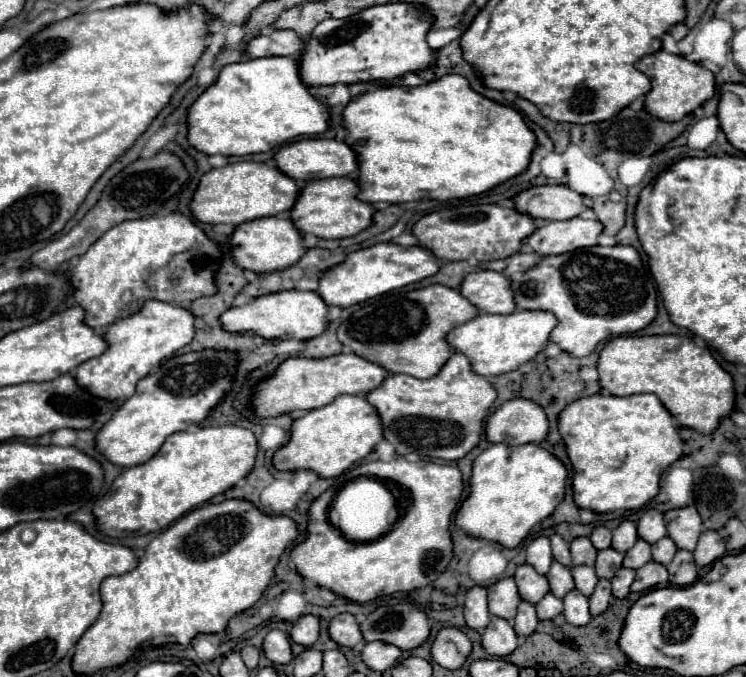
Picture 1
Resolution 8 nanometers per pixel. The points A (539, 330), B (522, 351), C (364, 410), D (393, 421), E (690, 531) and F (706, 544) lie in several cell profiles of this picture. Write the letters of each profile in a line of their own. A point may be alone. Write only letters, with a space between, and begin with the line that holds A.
A B
C
D
E
F

